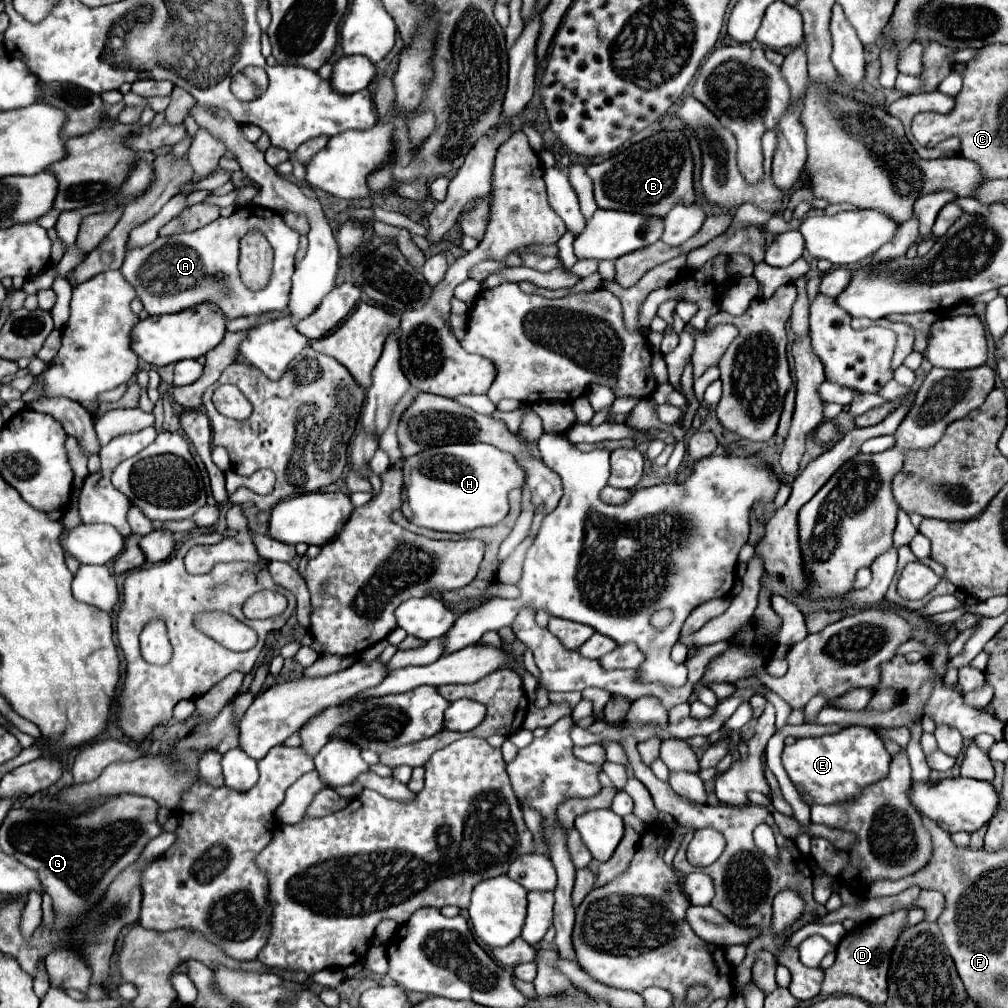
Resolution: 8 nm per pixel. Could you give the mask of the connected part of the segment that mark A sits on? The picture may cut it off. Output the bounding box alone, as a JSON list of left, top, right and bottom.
[120,206,298,320]

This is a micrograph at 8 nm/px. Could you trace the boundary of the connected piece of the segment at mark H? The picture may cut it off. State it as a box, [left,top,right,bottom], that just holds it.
[402,444,524,534]

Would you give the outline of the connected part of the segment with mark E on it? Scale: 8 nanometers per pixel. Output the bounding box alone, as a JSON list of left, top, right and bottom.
[782,725,890,804]

